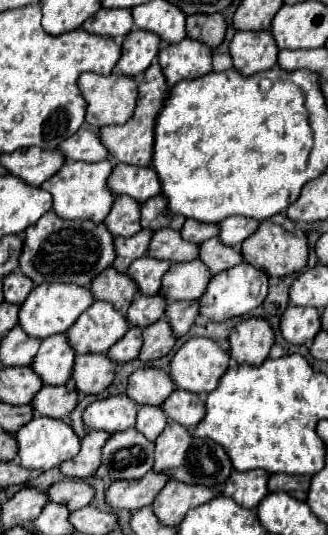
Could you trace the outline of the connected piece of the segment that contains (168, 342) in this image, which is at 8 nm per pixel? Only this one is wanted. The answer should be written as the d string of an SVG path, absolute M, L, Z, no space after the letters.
M159 319L157 323L143 329L143 341L145 343L143 343L139 359L141 361L153 361L153 359L167 355L175 347L177 337L175 337L169 321Z

